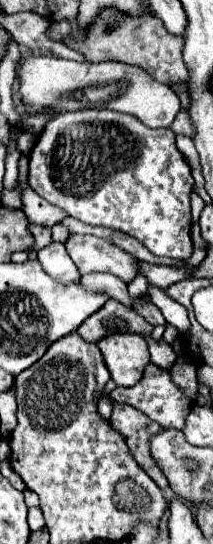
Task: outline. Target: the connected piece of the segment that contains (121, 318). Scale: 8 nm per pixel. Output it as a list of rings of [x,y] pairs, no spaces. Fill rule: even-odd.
[[[109,299],[99,311],[95,311],[91,317],[87,317],[83,321],[83,325],[77,329],[77,333],[83,341],[95,343],[109,333],[125,333],[125,331],[139,333],[149,339],[151,329],[153,327],[135,309],[129,309],[129,307]]]

